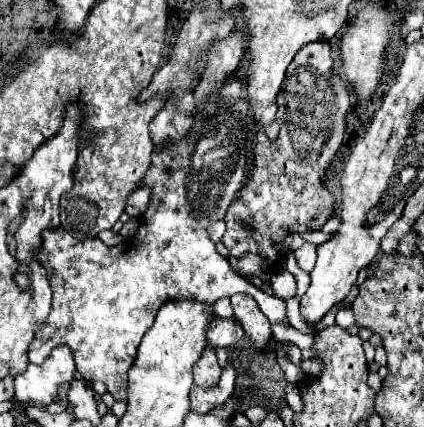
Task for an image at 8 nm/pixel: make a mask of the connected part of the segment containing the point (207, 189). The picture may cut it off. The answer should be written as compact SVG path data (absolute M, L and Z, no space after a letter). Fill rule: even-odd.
M237 76L227 80L227 84L223 86L223 96L215 96L215 100L207 104L207 112L203 112L203 116L193 116L193 126L181 142L169 146L167 150L153 150L151 168L143 178L143 186L149 186L153 190L153 196L147 212L141 216L141 226L131 240L111 247L105 246L99 238L79 242L63 228L43 230L43 242L37 260L47 270L53 290L53 304L47 320L41 324L41 328L35 330L35 338L29 344L27 356L31 364L41 364L55 346L65 344L73 352L77 372L87 382L101 380L115 400L125 402L127 370L135 362L141 338L153 326L157 310L169 300L195 300L199 304L213 306L219 298L249 294L255 298L261 312L271 322L287 322L285 302L273 294L265 294L261 288L249 284L243 276L239 276L231 268L231 264L221 254L217 254L215 244L211 244L211 238L205 230L207 224L225 218L231 200L235 200L239 188L243 186L245 154L253 128L251 110L247 100L243 98L245 88Z

